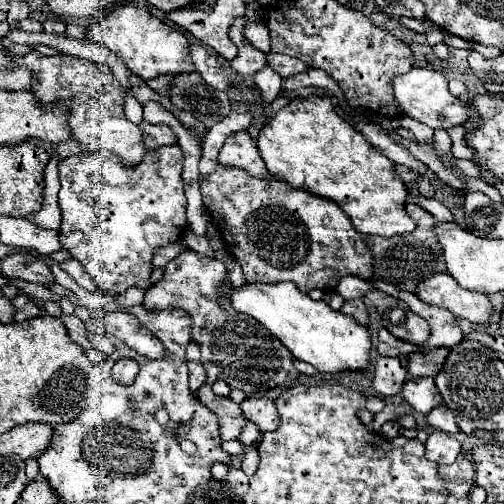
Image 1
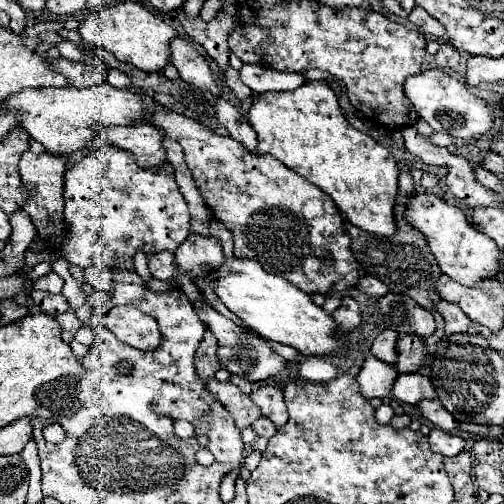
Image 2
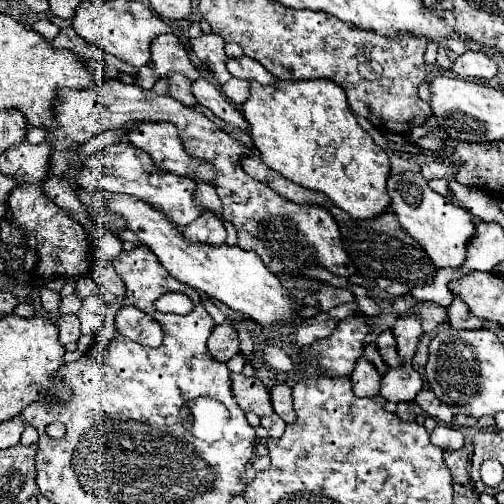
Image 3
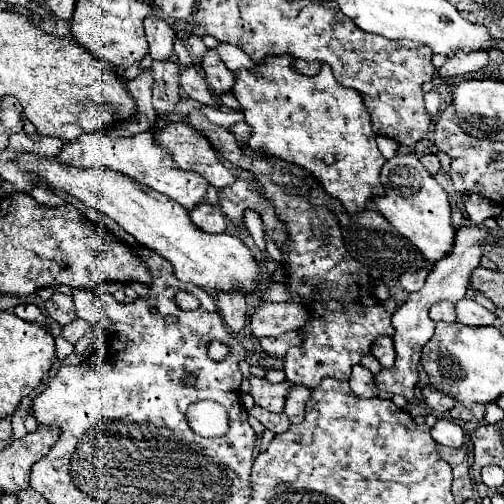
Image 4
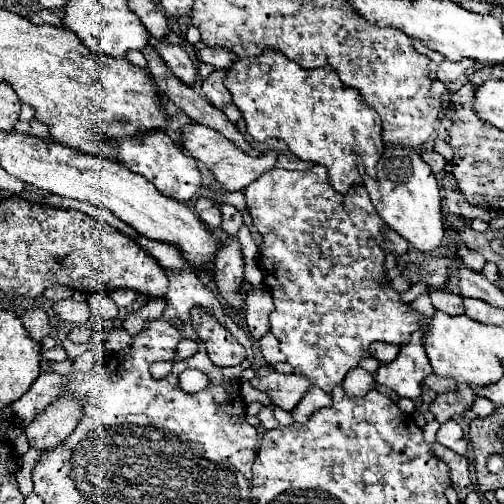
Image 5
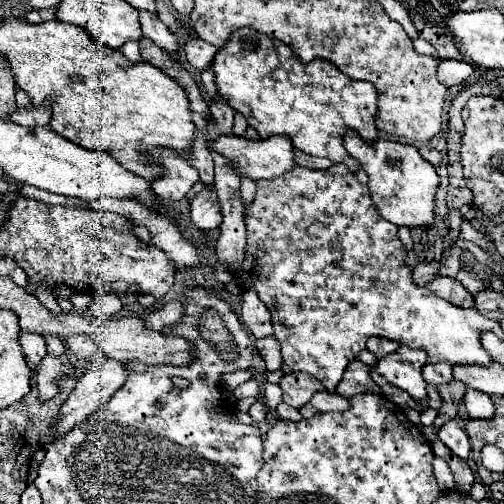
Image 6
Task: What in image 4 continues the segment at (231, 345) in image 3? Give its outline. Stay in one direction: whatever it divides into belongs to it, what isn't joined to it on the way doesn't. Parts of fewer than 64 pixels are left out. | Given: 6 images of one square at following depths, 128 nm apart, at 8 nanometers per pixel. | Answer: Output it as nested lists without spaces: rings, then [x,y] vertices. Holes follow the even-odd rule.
[[[220,292],[218,306],[232,334],[238,334],[246,324],[246,300],[242,292]]]

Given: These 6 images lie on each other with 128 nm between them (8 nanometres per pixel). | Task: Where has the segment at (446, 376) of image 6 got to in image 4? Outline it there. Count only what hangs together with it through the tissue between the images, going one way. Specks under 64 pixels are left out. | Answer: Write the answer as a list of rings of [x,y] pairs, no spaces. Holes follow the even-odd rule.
[[[426,386],[422,390],[422,396],[424,396],[424,404],[430,406],[432,410],[438,410],[438,412],[448,412],[454,408],[454,400],[450,396],[440,396],[440,392],[432,390],[430,386]]]

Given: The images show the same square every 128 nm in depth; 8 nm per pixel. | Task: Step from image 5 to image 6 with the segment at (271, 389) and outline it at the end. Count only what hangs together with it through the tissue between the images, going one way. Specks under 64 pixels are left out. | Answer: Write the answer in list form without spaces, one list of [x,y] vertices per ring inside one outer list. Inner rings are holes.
[[[288,372],[280,378],[278,386],[282,388],[282,400],[292,408],[302,408],[316,392],[320,392],[320,382],[302,372]]]

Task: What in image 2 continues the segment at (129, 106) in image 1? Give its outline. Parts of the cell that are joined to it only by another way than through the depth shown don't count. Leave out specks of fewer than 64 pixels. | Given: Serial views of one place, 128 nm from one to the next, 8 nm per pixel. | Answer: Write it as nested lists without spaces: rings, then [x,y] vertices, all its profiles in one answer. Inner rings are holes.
[[[110,68],[106,80],[110,85],[118,89],[125,88],[131,83],[130,77],[119,70]]]

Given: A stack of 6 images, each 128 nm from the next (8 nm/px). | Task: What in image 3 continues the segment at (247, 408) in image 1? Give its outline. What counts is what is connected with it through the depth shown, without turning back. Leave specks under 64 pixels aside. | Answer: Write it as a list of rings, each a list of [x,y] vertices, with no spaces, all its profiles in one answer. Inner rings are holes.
[[[276,384],[270,388],[270,402],[274,412],[286,422],[290,424],[292,420],[296,420],[296,412],[292,408],[292,390],[286,384]]]

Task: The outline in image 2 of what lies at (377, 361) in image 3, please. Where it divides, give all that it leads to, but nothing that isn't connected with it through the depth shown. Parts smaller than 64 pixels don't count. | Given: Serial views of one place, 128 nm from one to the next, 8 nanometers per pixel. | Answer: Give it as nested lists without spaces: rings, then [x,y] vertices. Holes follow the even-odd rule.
[[[384,330],[382,334],[376,336],[370,352],[372,352],[376,358],[394,364],[394,362],[396,362],[396,344],[398,344],[398,338],[400,338],[398,332],[394,332],[394,330]]]

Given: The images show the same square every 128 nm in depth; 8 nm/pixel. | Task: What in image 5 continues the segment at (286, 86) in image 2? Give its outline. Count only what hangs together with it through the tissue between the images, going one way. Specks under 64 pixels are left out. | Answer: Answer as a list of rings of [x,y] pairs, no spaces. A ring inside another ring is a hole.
[[[214,46],[214,48],[204,48],[198,52],[198,58],[202,62],[208,62],[212,64],[214,68],[230,68],[238,58],[234,52],[226,50],[226,48],[220,48],[220,46]]]

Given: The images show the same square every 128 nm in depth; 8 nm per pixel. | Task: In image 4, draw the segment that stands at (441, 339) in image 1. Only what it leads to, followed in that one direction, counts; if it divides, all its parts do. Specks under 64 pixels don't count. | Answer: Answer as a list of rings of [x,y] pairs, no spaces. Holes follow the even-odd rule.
[[[462,298],[456,302],[456,322],[468,326],[492,326],[496,322],[496,316],[476,300]]]

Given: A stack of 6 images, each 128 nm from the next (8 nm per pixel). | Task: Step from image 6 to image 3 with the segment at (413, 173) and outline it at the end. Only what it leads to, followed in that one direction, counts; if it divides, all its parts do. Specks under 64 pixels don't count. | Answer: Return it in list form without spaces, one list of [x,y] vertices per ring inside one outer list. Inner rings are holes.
[[[392,174],[388,180],[388,192],[390,192],[390,208],[396,212],[402,228],[418,242],[422,244],[422,248],[428,252],[428,256],[432,258],[432,262],[436,264],[436,268],[460,268],[466,262],[466,246],[468,242],[472,242],[472,238],[476,236],[474,230],[474,222],[472,222],[472,214],[460,206],[448,204],[444,196],[440,196],[438,192],[434,192],[428,182],[422,178],[422,174]]]

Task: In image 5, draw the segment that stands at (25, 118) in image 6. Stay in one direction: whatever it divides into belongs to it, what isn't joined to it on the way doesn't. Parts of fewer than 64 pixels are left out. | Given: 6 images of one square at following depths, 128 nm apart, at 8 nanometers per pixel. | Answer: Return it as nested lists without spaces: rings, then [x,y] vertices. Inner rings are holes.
[[[30,120],[30,122],[18,122],[14,130],[20,132],[20,134],[28,134],[28,136],[36,136],[36,138],[40,138],[40,140],[52,142],[48,128],[44,128],[44,124],[40,124],[40,122],[36,122],[36,120]]]

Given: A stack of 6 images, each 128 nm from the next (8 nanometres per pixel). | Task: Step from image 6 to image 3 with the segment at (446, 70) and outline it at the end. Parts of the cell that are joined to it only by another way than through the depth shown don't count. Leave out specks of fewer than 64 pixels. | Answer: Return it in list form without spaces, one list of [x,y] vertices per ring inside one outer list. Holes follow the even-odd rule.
[[[484,52],[462,54],[450,70],[450,74],[464,80],[490,80],[496,76],[496,72],[498,72],[498,64],[490,60]]]

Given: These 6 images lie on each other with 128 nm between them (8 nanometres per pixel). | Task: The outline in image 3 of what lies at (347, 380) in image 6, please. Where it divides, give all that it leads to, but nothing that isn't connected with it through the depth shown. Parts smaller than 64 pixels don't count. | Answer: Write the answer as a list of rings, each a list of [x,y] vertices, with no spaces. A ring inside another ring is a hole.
[[[364,356],[358,358],[352,370],[352,390],[360,398],[374,398],[380,392],[382,374]]]

